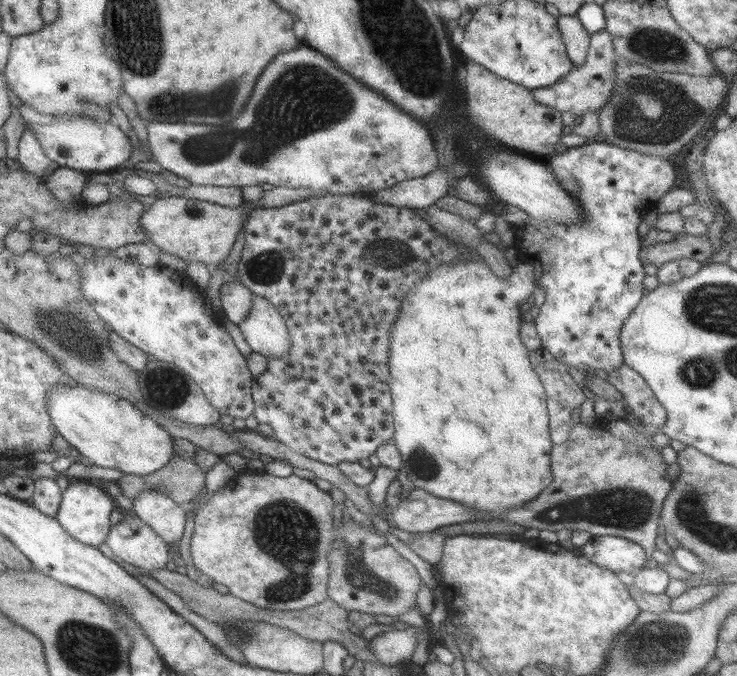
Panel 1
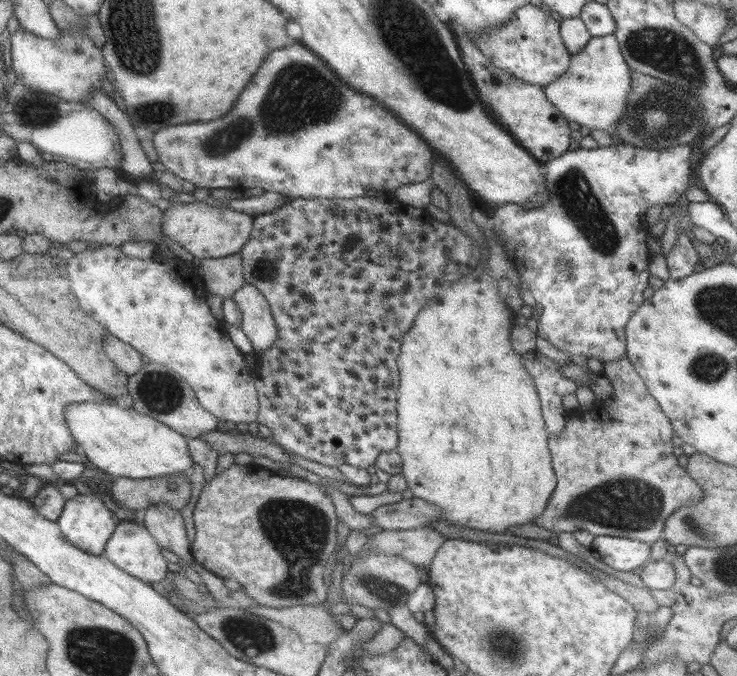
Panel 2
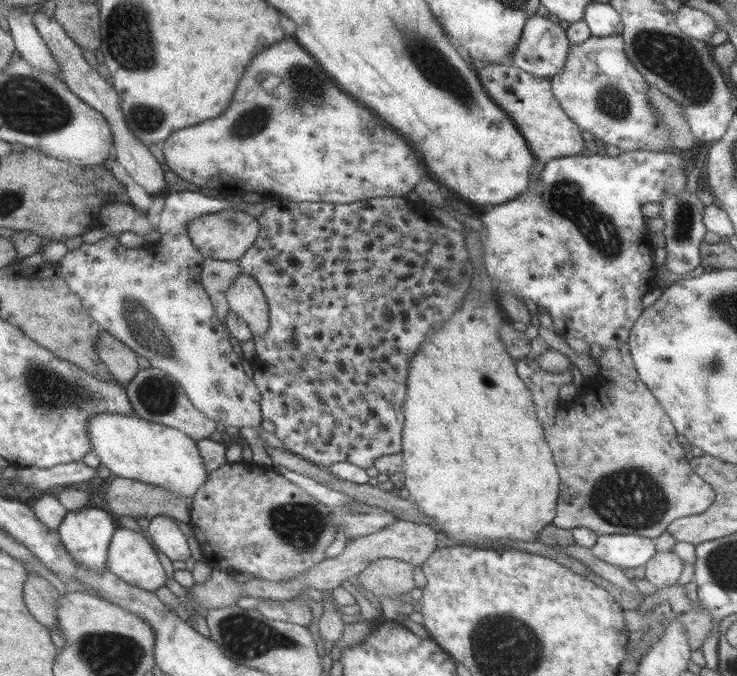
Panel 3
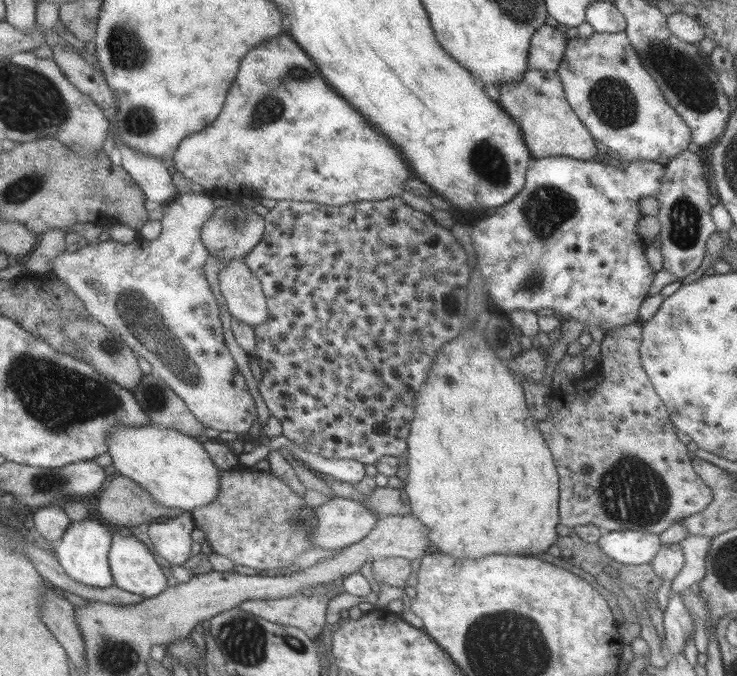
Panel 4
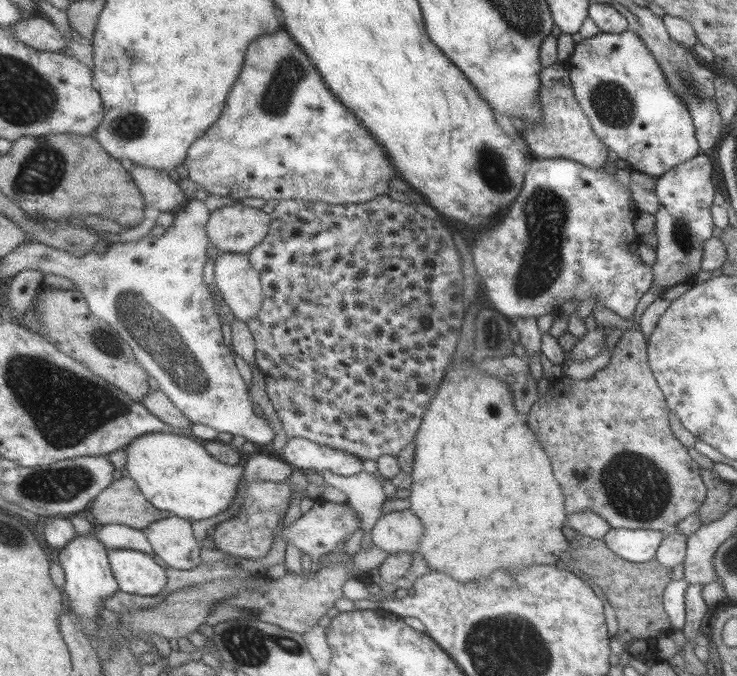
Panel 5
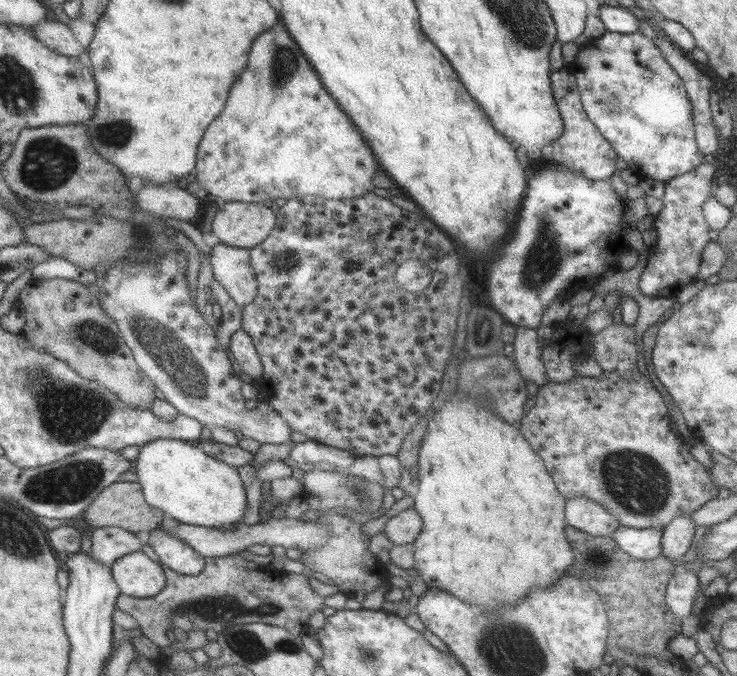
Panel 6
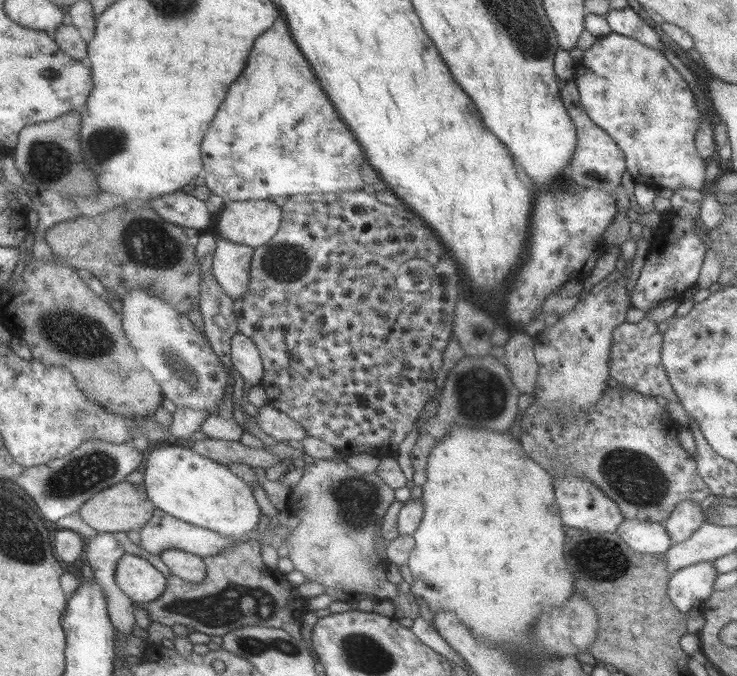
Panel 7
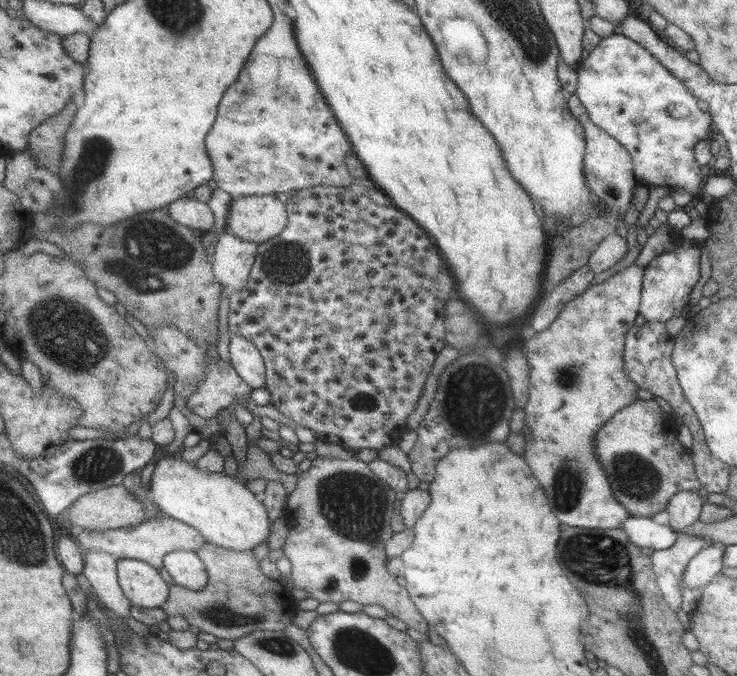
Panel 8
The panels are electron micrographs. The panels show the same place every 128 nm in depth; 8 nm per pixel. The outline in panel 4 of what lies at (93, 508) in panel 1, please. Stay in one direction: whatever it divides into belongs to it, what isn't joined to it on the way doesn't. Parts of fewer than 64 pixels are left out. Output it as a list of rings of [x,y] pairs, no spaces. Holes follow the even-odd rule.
[[[96,515],[96,518],[85,518],[82,521],[71,521],[66,528],[64,536],[54,544],[55,555],[64,568],[64,572],[81,584],[108,588],[114,585],[111,568],[109,565],[109,552],[111,549],[112,532],[107,523]]]

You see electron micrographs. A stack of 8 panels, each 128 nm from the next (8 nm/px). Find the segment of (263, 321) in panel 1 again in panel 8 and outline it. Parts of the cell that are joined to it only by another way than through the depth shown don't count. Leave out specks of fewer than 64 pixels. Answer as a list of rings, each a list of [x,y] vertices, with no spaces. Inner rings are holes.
[[[222,232],[214,248],[214,262],[210,265],[222,286],[244,289],[258,255],[259,244]]]

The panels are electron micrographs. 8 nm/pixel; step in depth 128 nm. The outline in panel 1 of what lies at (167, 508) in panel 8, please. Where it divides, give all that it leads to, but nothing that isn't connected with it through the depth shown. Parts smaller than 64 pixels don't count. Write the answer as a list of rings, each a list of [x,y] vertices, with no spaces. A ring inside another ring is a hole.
[[[69,383],[49,392],[48,416],[52,425],[82,456],[102,468],[146,476],[160,470],[174,454],[173,436],[128,400],[114,394]]]

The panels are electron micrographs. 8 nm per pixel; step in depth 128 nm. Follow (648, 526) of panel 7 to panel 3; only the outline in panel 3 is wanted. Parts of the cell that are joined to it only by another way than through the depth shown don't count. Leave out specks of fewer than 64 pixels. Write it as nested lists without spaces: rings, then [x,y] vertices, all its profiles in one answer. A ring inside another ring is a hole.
[[[605,534],[599,535],[591,552],[608,564],[635,569],[645,566],[657,550],[653,539],[637,534]]]

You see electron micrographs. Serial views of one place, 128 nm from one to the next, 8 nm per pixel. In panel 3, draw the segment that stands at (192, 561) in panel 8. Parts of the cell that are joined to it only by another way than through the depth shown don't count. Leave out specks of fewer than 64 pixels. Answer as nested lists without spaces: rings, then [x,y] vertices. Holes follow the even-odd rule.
[[[160,514],[150,519],[148,536],[153,546],[163,552],[170,560],[186,561],[190,556],[188,537],[168,514]]]

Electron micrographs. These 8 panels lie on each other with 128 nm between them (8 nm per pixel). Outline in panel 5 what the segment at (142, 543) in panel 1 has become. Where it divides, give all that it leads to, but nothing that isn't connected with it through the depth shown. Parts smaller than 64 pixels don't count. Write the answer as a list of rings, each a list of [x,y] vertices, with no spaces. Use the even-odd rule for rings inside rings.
[[[124,548],[110,550],[108,558],[119,590],[139,596],[157,596],[168,581],[168,570],[157,564],[154,557]]]

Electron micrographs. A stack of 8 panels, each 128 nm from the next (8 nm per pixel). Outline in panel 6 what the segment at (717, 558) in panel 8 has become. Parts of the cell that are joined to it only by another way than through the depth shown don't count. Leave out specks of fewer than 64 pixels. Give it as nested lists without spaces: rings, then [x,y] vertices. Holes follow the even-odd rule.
[[[680,570],[669,580],[666,603],[676,617],[686,618],[694,609],[694,602],[699,598],[700,579],[696,571]]]

